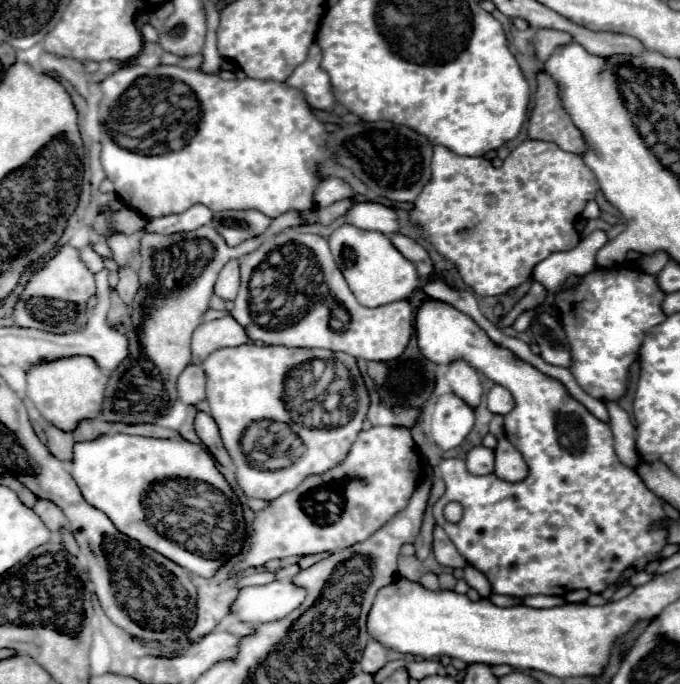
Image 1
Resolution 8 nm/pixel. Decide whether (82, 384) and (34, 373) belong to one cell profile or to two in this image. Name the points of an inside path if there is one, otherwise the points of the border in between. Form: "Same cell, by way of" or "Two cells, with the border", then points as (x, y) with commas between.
Same cell, by way of (58, 373)

